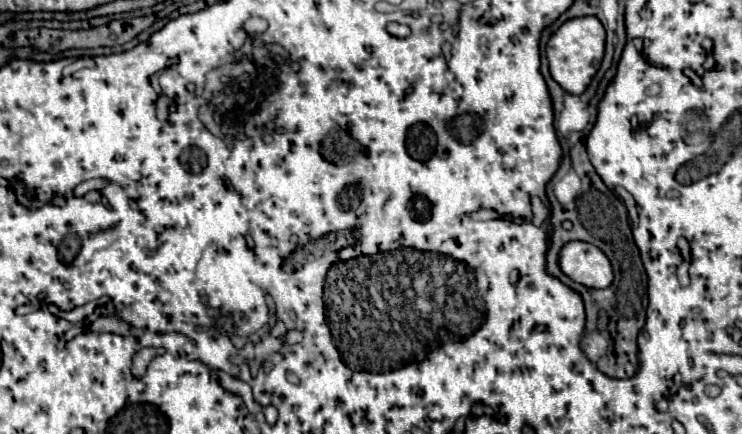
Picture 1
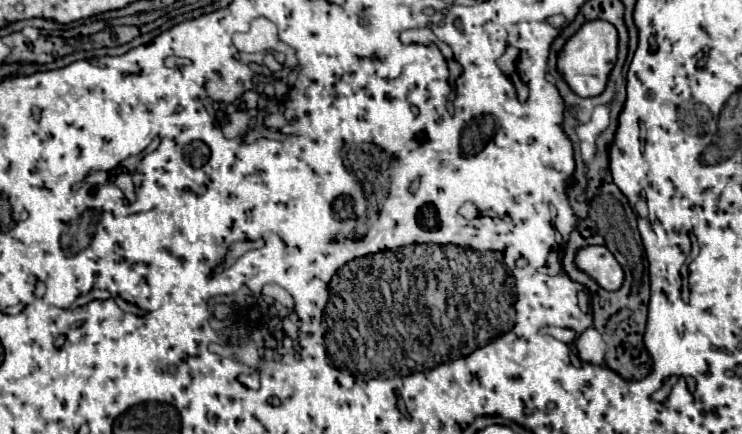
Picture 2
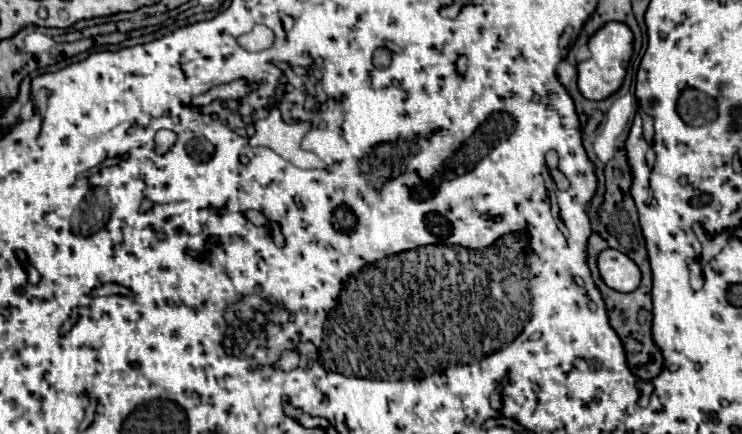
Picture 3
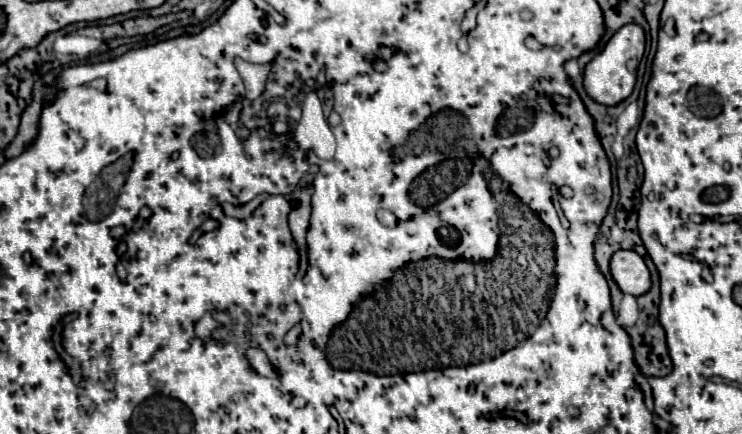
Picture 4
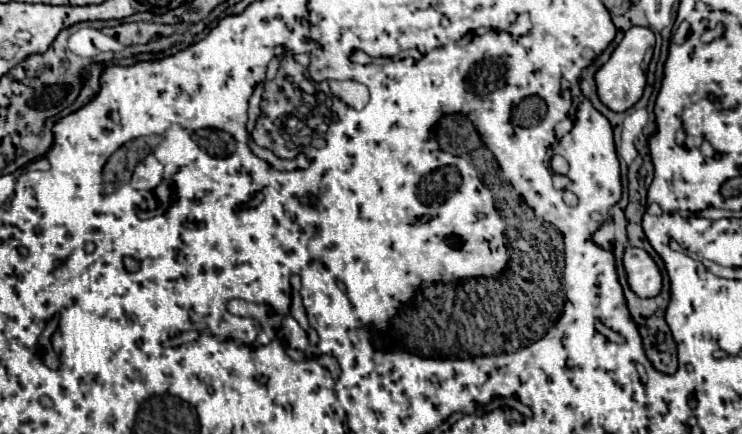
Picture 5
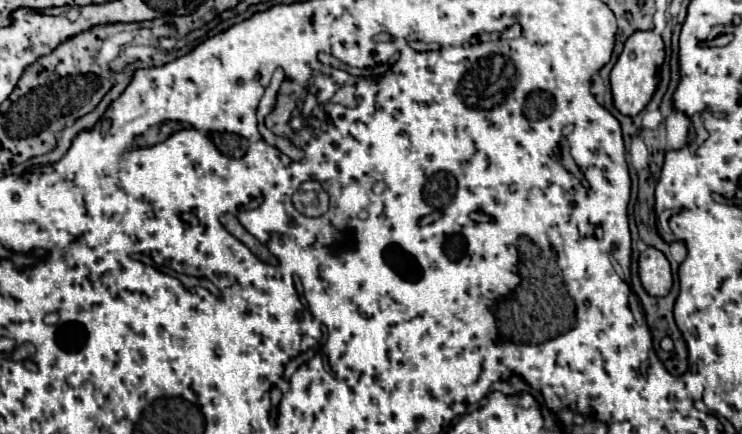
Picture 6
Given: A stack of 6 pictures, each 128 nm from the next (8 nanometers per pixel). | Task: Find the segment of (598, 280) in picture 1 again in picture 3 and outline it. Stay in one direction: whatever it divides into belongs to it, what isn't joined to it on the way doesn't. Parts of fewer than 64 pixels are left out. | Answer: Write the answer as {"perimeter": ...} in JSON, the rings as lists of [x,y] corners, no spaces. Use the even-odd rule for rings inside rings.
{"perimeter":[[[604,250],[598,258],[604,282],[618,292],[634,292],[640,286],[642,272],[632,258],[618,250]]]}

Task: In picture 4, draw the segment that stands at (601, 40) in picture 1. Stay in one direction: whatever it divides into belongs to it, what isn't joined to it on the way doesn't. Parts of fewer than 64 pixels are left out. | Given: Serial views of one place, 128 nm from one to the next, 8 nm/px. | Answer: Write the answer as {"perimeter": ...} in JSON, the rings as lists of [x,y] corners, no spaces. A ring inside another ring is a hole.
{"perimeter":[[[626,24],[624,28],[620,28],[620,32],[616,32],[616,36],[610,38],[606,48],[586,66],[586,72],[584,72],[586,92],[604,106],[616,106],[622,100],[626,100],[632,94],[636,84],[636,76],[628,70],[628,60],[636,58],[644,50],[644,46],[646,46],[646,34],[642,26]]]}

